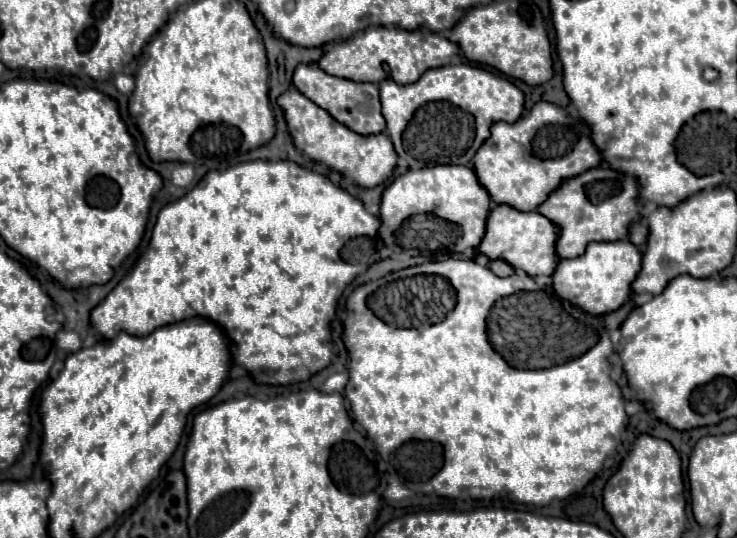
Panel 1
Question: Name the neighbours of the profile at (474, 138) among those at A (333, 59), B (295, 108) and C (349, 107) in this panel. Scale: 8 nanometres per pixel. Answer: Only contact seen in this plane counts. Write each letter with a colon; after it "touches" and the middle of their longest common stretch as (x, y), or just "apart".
A: touches (417, 79)
B: touches (392, 145)
C: touches (380, 108)

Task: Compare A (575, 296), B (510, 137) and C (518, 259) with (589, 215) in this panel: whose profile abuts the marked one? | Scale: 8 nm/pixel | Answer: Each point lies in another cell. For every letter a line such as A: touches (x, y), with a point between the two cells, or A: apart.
A: touches (588, 244)
B: touches (566, 178)
C: touches (557, 231)

